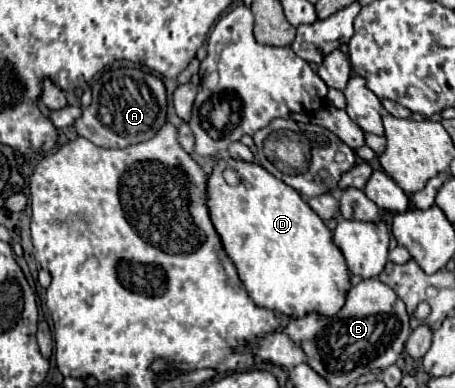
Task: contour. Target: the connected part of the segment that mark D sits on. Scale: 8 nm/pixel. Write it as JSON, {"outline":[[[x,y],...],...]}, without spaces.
{"outline":[[[217,159],[207,179],[205,205],[245,291],[255,305],[289,317],[303,317],[311,311],[333,317],[343,307],[349,271],[343,253],[333,245],[331,231],[295,189],[271,177],[257,163],[235,161],[239,185],[227,185],[223,171],[231,163],[231,159]]]}

